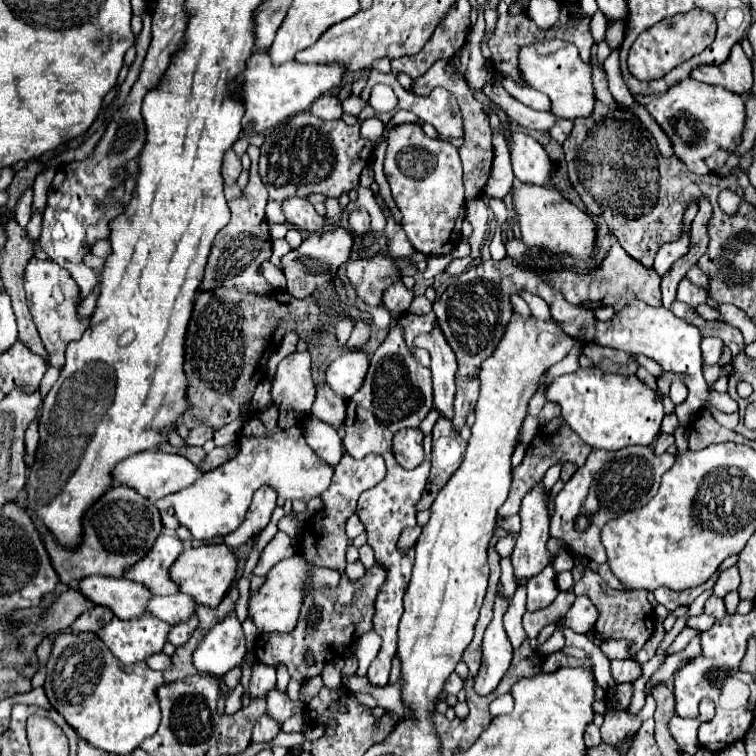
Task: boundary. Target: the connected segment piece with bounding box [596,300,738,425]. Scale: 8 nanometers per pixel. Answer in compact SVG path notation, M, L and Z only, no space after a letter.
M640 300L630 302L624 310L616 312L610 320L596 324L596 344L610 346L610 348L616 348L616 350L622 350L628 354L644 354L644 356L656 360L664 370L688 376L686 378L688 396L685 400L687 409L686 411L677 411L677 406L675 408L678 420L683 425L687 424L691 415L702 409L706 403L710 403L711 406L725 413L738 411L737 402L728 394L719 393L711 388L709 390L702 373L703 359L700 342L702 342L702 334L696 326L674 316L664 306L650 308L648 304L644 304Z

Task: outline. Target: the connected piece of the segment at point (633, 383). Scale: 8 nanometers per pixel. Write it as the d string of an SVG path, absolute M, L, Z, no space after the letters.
M580 368L574 374L558 376L548 386L548 400L558 402L568 426L594 450L620 450L626 446L650 446L656 438L664 406L662 396L642 380L620 374L604 374L598 368Z

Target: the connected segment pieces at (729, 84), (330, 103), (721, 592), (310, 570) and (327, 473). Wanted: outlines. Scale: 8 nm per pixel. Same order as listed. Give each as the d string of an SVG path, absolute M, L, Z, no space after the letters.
M734 44L730 58L724 64L700 66L700 68L696 68L696 72L692 72L692 78L706 82L706 84L722 86L736 94L746 94L754 84L752 62L750 62L750 58L746 58L740 44Z
M328 94L328 96L320 96L320 100L316 100L310 106L310 112L322 120L334 120L342 116L342 106L334 94Z
M734 565L720 573L712 590L716 596L724 598L729 592L737 590L739 584L739 570L737 565Z
M296 552L292 558L282 560L276 564L266 578L266 584L260 588L258 594L250 598L248 614L254 618L254 624L260 632L290 632L296 626L300 608L304 604L304 598L310 590L322 590L322 588L336 588L340 584L340 572L332 568L318 568L314 564L308 564L300 552Z
M294 352L278 364L276 378L272 382L272 400L274 404L268 410L256 412L242 428L238 438L240 452L234 460L214 468L204 476L204 480L174 492L172 496L162 498L156 506L160 510L174 508L176 518L190 534L198 540L210 540L216 536L226 536L234 532L246 518L250 508L252 494L262 486L274 486L278 494L286 498L302 499L304 502L320 496L334 474L334 468L328 466L302 436L302 420L310 416L310 406L314 402L316 386L310 376L310 354Z

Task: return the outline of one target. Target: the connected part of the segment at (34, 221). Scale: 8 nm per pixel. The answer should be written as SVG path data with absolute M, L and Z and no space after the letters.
M34 212L28 226L26 226L26 232L28 232L28 238L36 244L40 240L40 232L42 232L42 212Z

